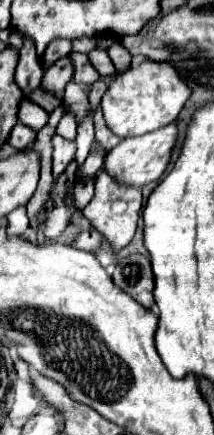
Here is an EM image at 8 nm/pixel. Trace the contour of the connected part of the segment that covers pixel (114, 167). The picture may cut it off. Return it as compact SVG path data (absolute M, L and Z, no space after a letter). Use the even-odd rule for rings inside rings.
M168 125L162 127L160 131L148 133L148 135L140 135L140 137L132 137L132 139L122 139L114 149L110 149L104 157L104 171L108 171L108 175L112 175L120 185L132 185L132 187L144 187L152 181L158 181L162 177L162 173L168 167L170 161L170 153L172 147L176 143L176 125Z

